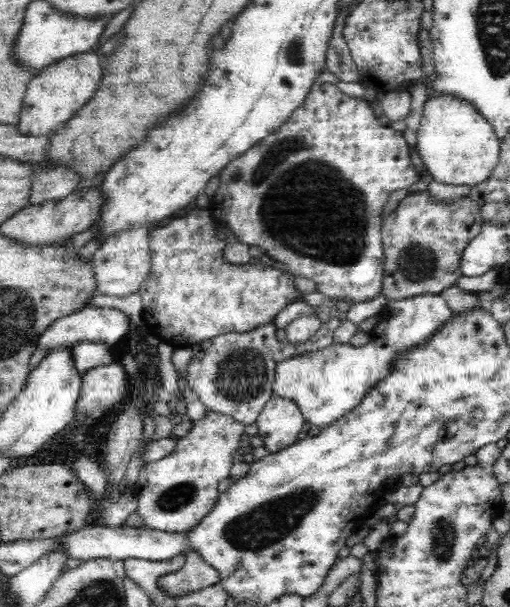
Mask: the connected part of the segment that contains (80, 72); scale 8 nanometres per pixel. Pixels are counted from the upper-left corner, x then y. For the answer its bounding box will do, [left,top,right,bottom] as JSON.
[18,52,102,136]

